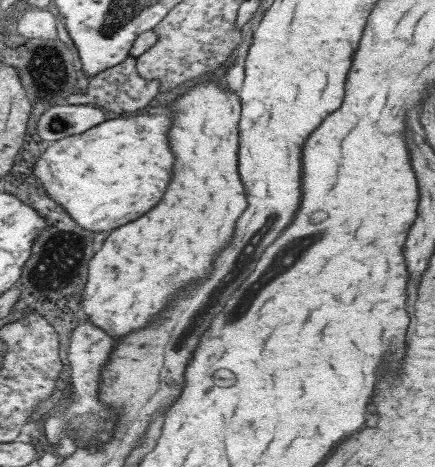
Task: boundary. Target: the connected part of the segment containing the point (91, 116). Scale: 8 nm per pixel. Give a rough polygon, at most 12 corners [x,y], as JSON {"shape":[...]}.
{"shape":[[55,105],[39,115],[42,145],[105,121],[94,105]]}

